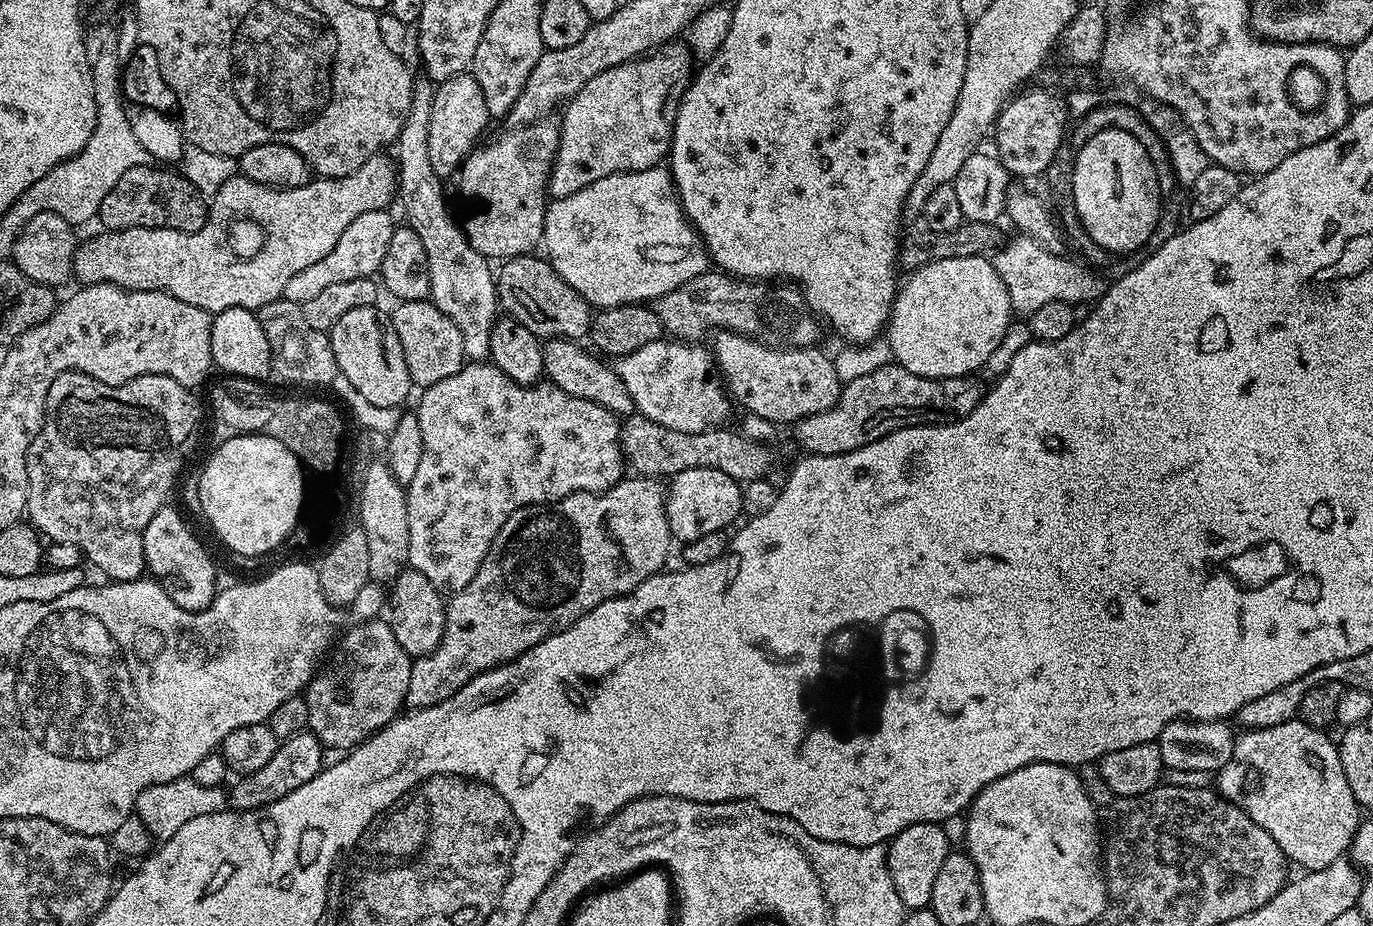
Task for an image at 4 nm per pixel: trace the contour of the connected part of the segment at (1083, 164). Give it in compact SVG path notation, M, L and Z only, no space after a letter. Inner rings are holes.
M1103 128L1077 151L1076 163L1072 165L1072 204L1081 222L1088 227L1091 243L1105 253L1136 252L1147 240L1151 241L1160 218L1161 201L1158 169L1150 162L1142 142L1126 134L1126 130Z

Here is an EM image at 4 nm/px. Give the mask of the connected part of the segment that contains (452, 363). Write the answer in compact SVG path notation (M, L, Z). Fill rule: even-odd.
M431 299L401 300L395 306L397 308L390 312L394 334L398 334L398 342L402 342L402 354L406 354L406 370L410 370L413 385L427 386L442 382L442 378L450 378L450 374L458 374L458 370L466 363L464 343L458 326L454 326L454 322L450 322L450 318L446 318L446 314L442 314L442 310L438 310Z

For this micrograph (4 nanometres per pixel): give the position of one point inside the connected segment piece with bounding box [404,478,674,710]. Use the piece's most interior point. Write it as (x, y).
(551, 563)

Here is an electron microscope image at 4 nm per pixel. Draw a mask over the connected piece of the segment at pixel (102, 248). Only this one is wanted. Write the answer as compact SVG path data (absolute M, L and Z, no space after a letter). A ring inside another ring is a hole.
M388 154L372 156L366 162L362 162L362 166L358 166L358 170L354 170L354 174L343 176L341 180L312 178L300 188L274 188L270 184L259 184L253 180L247 180L245 176L237 174L231 176L217 190L215 196L211 197L208 221L204 223L202 230L198 230L197 232L179 232L178 230L170 230L169 228L131 228L130 230L122 230L121 232L101 231L101 236L92 236L85 244L83 241L77 247L76 257L74 258L74 276L77 281L80 279L79 283L81 285L113 284L119 288L129 288L131 292L165 292L182 302L190 302L190 306L198 306L202 310L213 314L222 310L230 310L231 308L259 310L262 306L266 306L270 302L283 297L286 290L286 282L290 282L290 278L294 278L294 274L306 270L306 266L314 266L314 262L318 262L318 258L326 258L326 254L330 254L330 250L334 250L338 238L342 238L346 226L350 226L350 222L354 222L354 218L358 218L358 214L370 214L370 210L385 210L389 207L388 203L391 200L395 201L397 196L398 168L394 163L393 157Z

